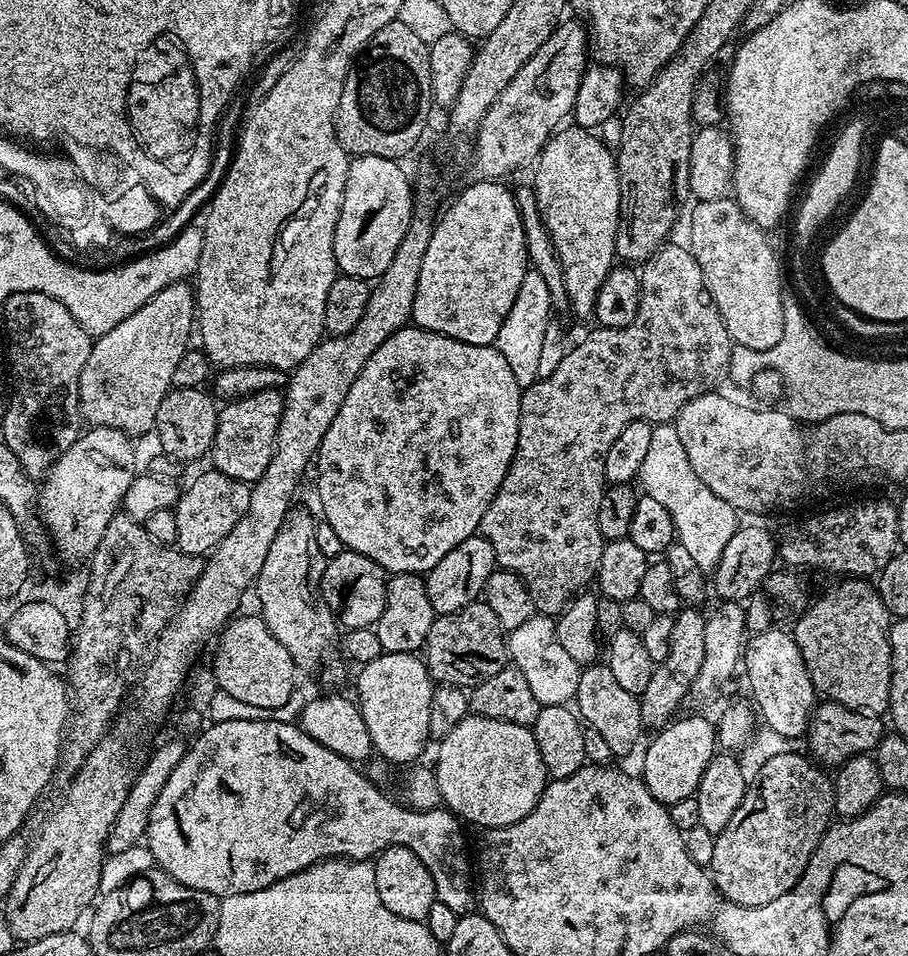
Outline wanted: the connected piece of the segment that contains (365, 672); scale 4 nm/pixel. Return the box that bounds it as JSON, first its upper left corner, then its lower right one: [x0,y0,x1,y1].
[355,652,434,765]

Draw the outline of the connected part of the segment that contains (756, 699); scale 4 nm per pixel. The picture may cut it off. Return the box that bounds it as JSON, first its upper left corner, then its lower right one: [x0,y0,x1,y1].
[742,628,818,740]

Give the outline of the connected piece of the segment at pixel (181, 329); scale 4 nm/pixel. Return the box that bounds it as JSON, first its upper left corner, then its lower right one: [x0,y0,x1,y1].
[80,282,197,438]

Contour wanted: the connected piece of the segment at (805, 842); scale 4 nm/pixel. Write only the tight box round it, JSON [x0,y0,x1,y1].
[710,752,834,906]

